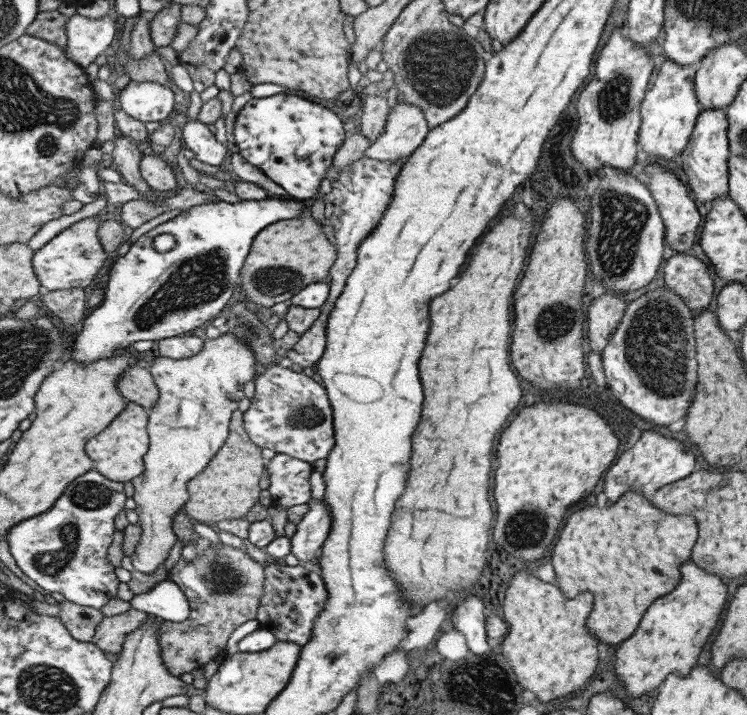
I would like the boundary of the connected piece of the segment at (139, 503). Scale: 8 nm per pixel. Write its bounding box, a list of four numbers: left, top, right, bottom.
[129,332,259,574]

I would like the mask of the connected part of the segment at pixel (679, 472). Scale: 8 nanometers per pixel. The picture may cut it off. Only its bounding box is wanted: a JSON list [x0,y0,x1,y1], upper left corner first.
[603,431,695,504]

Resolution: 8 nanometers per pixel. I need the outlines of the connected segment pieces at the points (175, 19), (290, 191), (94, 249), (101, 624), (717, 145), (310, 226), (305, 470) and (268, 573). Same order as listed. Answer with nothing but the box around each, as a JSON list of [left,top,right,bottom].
[[149,2,180,47],[232,93,345,202],[31,216,108,291],[91,609,148,657],[677,109,728,204],[238,216,335,308],[264,454,313,509],[254,561,325,647]]

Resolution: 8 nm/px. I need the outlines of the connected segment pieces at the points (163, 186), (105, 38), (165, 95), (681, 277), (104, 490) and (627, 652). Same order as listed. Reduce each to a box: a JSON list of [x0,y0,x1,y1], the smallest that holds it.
[[138,152,179,196],[64,13,115,69],[114,80,173,122],[663,253,713,316],[6,469,125,609],[613,562,725,698]]

